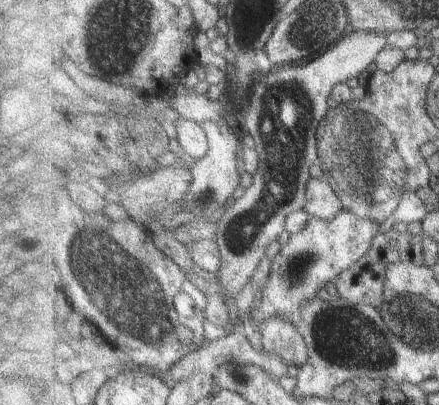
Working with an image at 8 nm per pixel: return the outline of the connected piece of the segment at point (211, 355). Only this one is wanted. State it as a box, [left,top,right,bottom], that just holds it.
[135,330,288,387]

